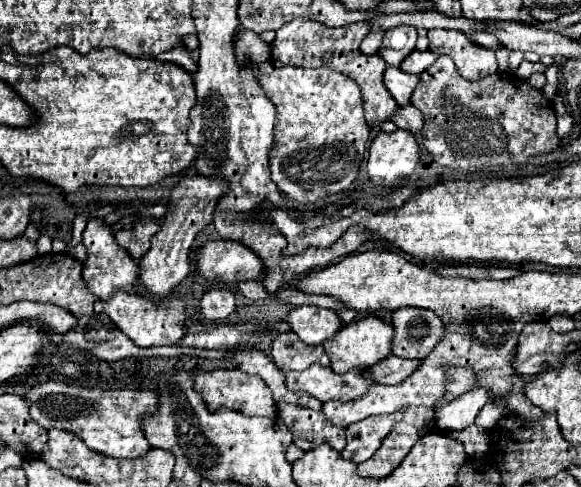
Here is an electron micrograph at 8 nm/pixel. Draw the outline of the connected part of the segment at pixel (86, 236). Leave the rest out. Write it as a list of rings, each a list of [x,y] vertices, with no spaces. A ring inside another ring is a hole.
[[[91,218],[87,220],[85,232],[83,232],[83,240],[81,240],[87,248],[87,260],[83,264],[83,280],[87,284],[87,288],[101,300],[109,300],[111,292],[117,288],[123,288],[127,292],[133,292],[135,286],[135,278],[137,278],[137,262],[115,242],[113,230],[111,226],[107,226],[101,218]]]

